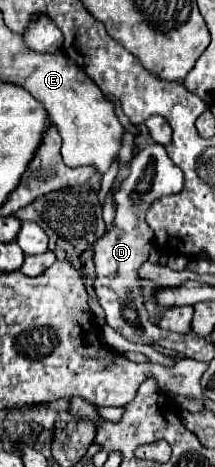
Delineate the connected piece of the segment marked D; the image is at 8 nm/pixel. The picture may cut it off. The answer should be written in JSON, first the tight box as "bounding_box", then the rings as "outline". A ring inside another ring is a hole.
{"bounding_box":[93,143,183,351],"outline":[[[159,143],[147,145],[143,151],[139,151],[133,157],[131,175],[125,179],[123,187],[115,195],[117,211],[115,211],[113,231],[105,233],[95,243],[97,281],[93,287],[97,291],[99,303],[105,309],[107,325],[111,325],[117,333],[121,333],[131,343],[145,343],[145,345],[157,343],[157,345],[161,345],[165,349],[173,349],[173,351],[181,351],[183,335],[163,331],[149,321],[149,315],[147,315],[145,307],[141,305],[141,297],[139,297],[137,269],[149,257],[149,251],[153,249],[153,231],[145,223],[145,211],[157,197],[179,193],[181,189],[183,189],[183,173],[167,157],[165,147]],[[135,329],[137,329],[137,333],[135,333]]]}

